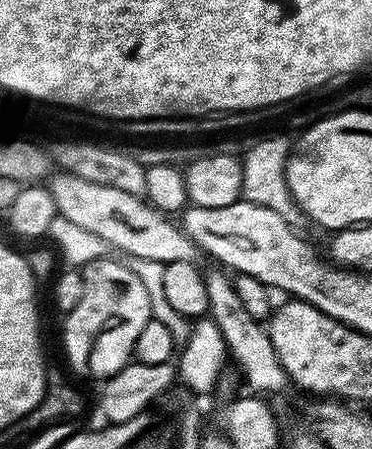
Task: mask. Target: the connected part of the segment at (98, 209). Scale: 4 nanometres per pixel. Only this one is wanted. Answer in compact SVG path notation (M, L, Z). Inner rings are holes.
M66 172L56 173L50 179L49 189L58 217L71 221L84 235L92 234L143 262L189 262L196 257L197 247L190 236L183 233L176 223L174 226L171 223L174 221L168 215L156 210L143 198L121 192L121 188L109 188L105 184L93 184L93 180L81 180L81 176Z

